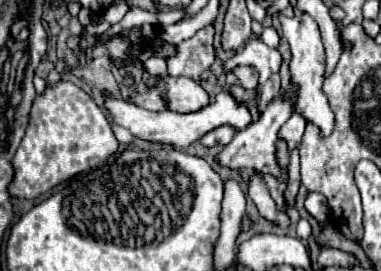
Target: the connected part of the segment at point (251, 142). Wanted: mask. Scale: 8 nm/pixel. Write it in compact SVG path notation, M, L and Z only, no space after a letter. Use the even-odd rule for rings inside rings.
M289 83L281 97L273 99L267 109L261 113L261 117L247 129L239 131L233 141L229 145L223 147L223 151L215 157L215 161L221 165L221 167L229 167L233 171L237 169L257 169L261 173L271 173L273 177L277 177L279 181L287 183L287 173L281 171L281 167L277 167L277 159L275 159L275 139L277 139L277 133L279 129L283 127L283 123L293 115L293 109L295 109L295 99L297 99L297 83Z

